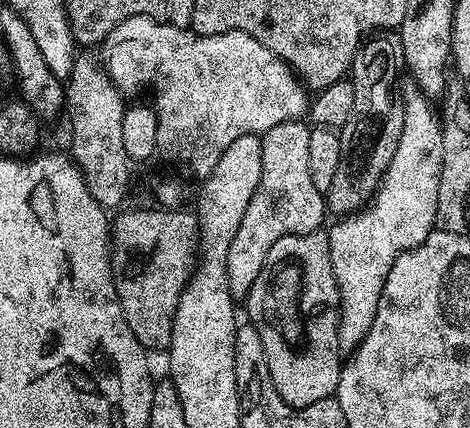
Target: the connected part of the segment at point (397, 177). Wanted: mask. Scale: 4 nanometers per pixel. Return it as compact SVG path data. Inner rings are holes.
M407 80L402 83L403 115L405 124L401 128L401 140L397 140L397 152L393 152L393 160L389 160L389 168L379 181L375 196L369 205L354 213L338 219L335 227L327 230L329 240L329 260L333 260L333 276L339 289L339 349L353 352L361 344L361 340L369 332L373 324L373 316L377 316L377 304L381 300L381 292L385 288L385 280L389 276L389 268L407 250L417 248L417 244L430 236L437 223L437 188L439 173L443 167L443 127L440 115L433 107L432 99L420 94L419 85Z

